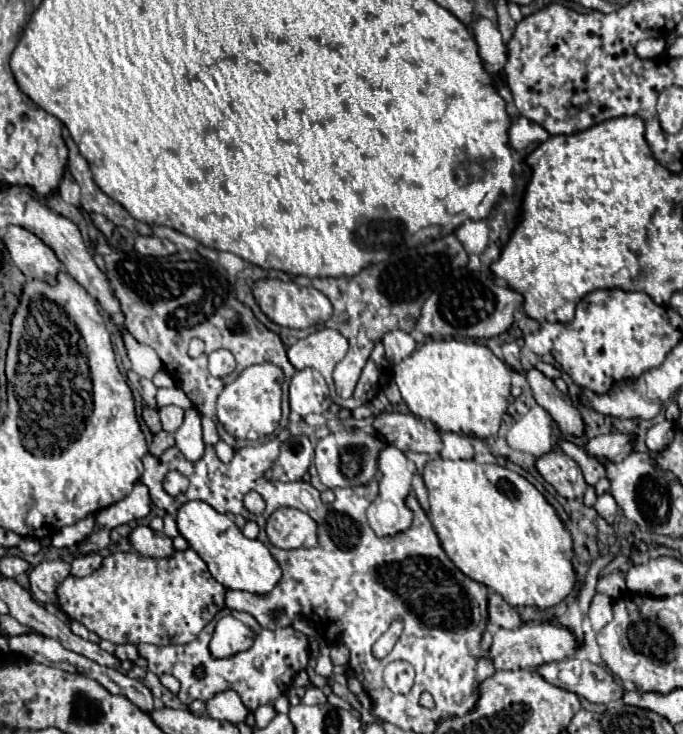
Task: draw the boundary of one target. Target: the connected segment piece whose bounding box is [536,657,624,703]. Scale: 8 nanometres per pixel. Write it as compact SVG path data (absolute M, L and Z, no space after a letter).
M576 657L544 663L536 667L536 673L548 683L572 691L590 703L608 703L612 699L620 699L624 693L624 687L620 687L610 673L590 661L580 661Z

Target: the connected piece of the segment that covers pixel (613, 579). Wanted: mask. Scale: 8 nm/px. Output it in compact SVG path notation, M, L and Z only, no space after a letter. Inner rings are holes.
M614 573L614 575L606 575L606 577L600 577L598 581L598 587L596 587L600 593L608 595L610 599L616 599L620 597L624 591L628 591L626 587L626 581L620 573Z

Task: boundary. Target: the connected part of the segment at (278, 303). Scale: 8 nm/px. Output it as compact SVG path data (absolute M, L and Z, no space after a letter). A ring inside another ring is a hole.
M262 279L254 285L254 299L260 305L260 309L274 323L284 325L284 327L292 327L292 329L306 329L306 327L324 323L332 315L332 303L324 293L320 293L314 287L312 287L312 293L310 293L308 287L300 287L294 281L284 283L280 279Z

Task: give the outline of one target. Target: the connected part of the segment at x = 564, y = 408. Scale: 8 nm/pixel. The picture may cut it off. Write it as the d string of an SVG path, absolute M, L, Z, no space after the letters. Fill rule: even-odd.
M530 369L530 371L526 371L526 381L532 389L536 403L550 413L550 417L558 423L562 433L572 433L572 435L584 433L584 423L582 423L580 411L574 407L574 403L570 401L568 395L564 395L556 389L552 379L548 379L538 369Z

